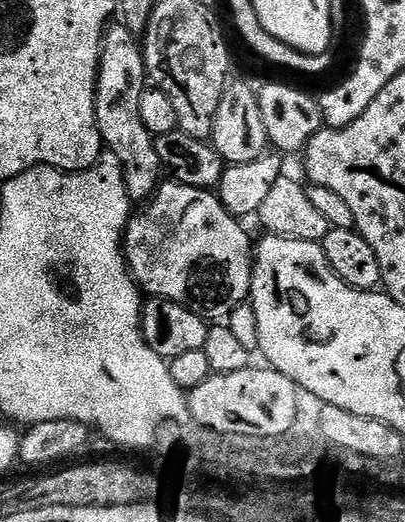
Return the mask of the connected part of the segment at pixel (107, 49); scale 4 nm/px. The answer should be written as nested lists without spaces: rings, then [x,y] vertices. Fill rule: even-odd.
[[[120,21],[106,26],[105,35],[101,38],[101,60],[97,70],[95,117],[102,144],[107,148],[108,154],[119,157],[123,181],[127,185],[129,198],[133,201],[152,199],[163,182],[157,140],[147,129],[147,125],[143,125],[143,117],[139,114],[139,100],[143,98],[146,89],[142,40]]]

